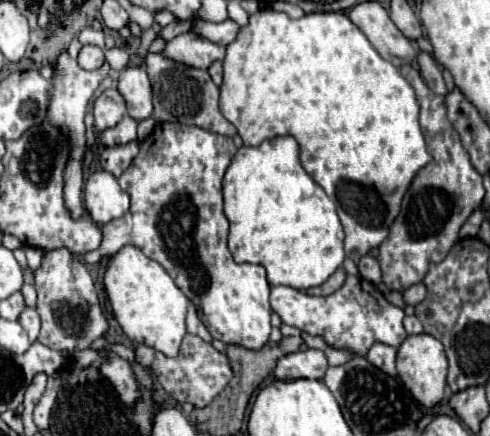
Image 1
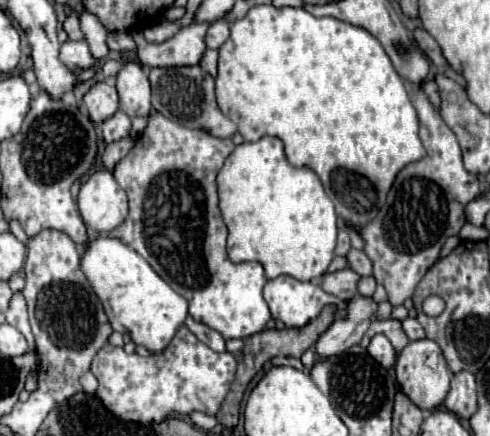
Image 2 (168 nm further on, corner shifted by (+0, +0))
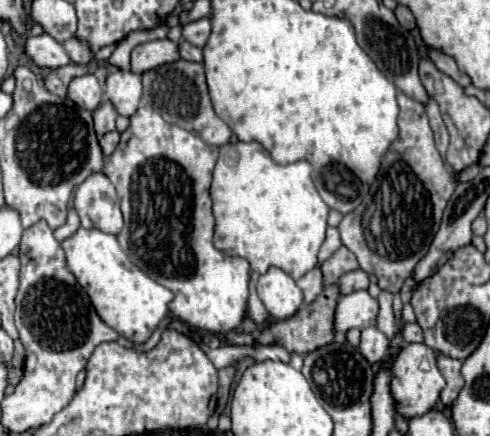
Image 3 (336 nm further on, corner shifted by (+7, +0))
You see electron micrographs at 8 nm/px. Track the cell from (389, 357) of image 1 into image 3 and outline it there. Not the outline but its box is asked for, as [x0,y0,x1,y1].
[358,326,390,364]

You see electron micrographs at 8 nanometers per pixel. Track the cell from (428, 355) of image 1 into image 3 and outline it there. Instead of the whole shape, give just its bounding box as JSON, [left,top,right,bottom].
[390,344,446,420]

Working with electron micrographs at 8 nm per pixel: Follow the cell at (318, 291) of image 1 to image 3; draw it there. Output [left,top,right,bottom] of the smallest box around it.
[338,270,370,294]

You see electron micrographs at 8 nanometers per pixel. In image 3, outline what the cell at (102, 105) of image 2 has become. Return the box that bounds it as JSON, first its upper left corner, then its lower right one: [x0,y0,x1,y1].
[68,74,102,112]

